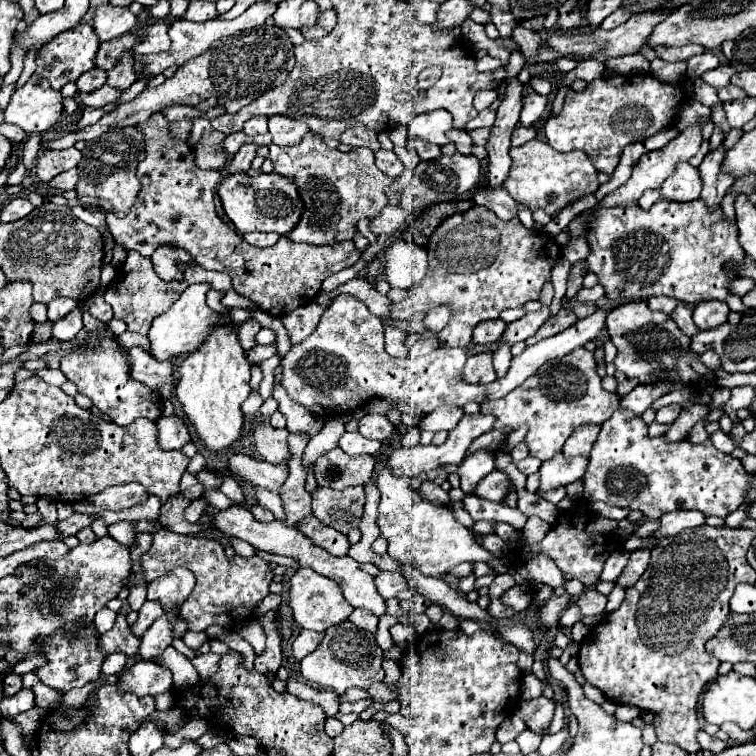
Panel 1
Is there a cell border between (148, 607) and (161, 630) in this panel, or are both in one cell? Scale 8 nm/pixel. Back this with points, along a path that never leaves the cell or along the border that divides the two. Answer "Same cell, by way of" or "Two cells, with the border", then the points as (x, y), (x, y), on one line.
Two cells, with the border (140, 639), (143, 637), (143, 634), (145, 634), (145, 632), (164, 613)

